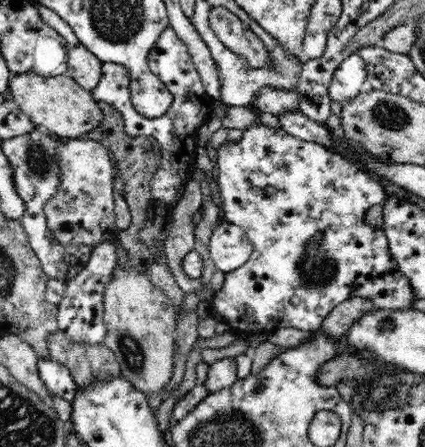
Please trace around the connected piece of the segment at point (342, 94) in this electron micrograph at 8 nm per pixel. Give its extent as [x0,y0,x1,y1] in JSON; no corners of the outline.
[328,53,367,104]

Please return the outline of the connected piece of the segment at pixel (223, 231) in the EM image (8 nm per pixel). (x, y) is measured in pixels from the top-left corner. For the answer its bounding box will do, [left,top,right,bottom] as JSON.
[209,220,252,273]

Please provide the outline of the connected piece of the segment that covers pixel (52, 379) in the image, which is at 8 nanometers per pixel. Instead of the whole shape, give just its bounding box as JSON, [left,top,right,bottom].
[38,359,78,402]

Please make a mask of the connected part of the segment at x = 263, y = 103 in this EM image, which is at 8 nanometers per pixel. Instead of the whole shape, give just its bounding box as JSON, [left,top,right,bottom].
[251,86,301,116]

